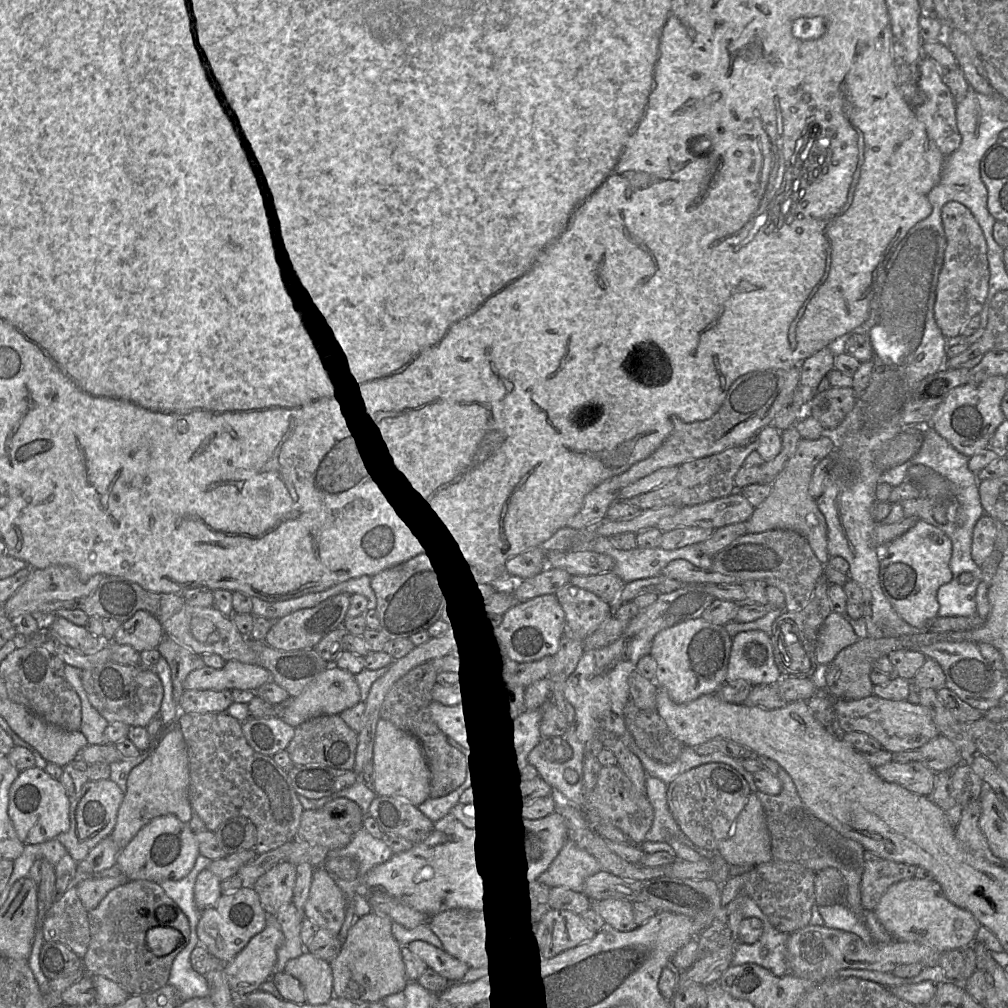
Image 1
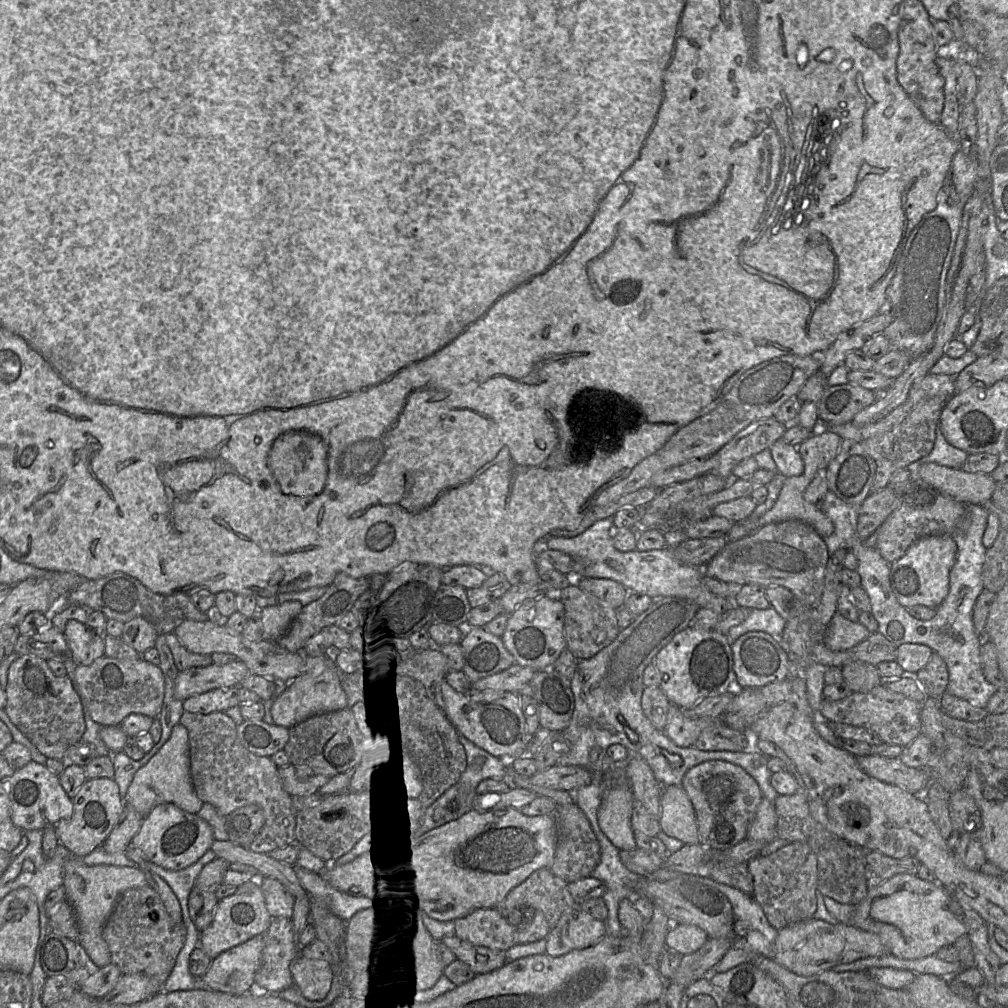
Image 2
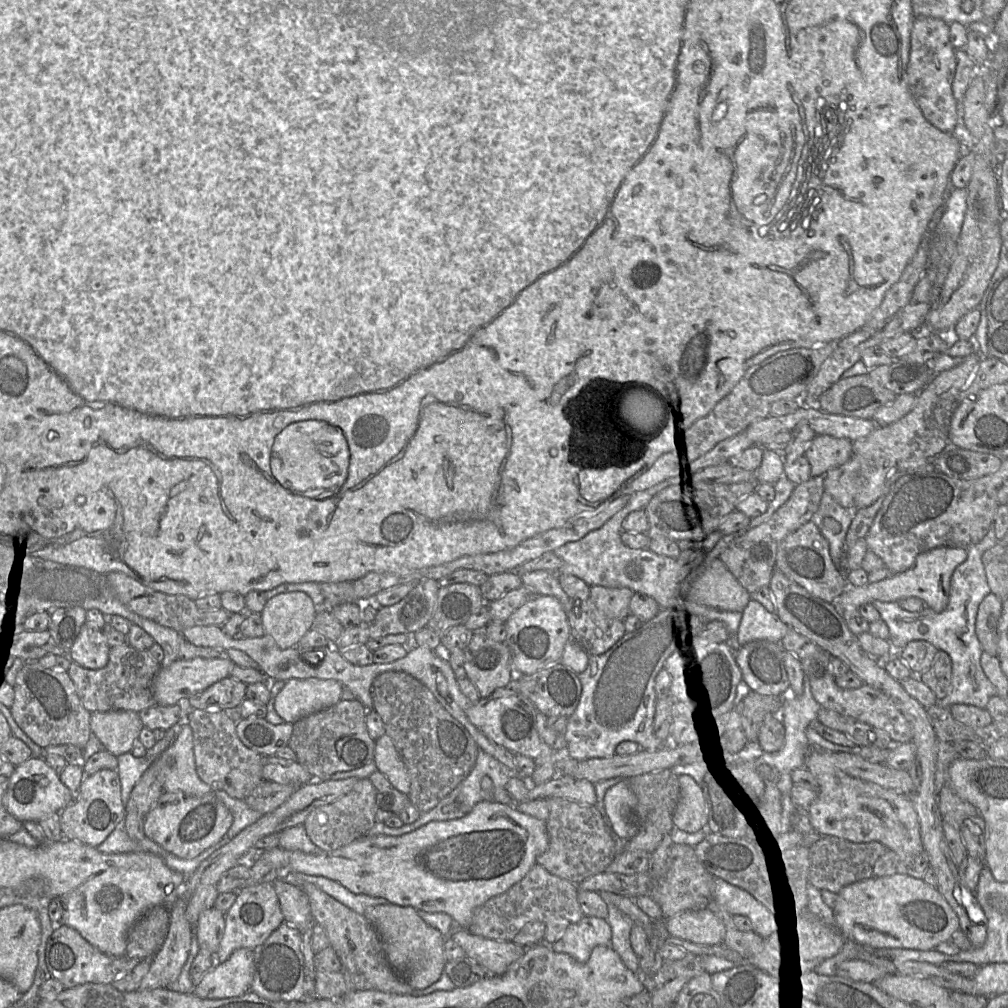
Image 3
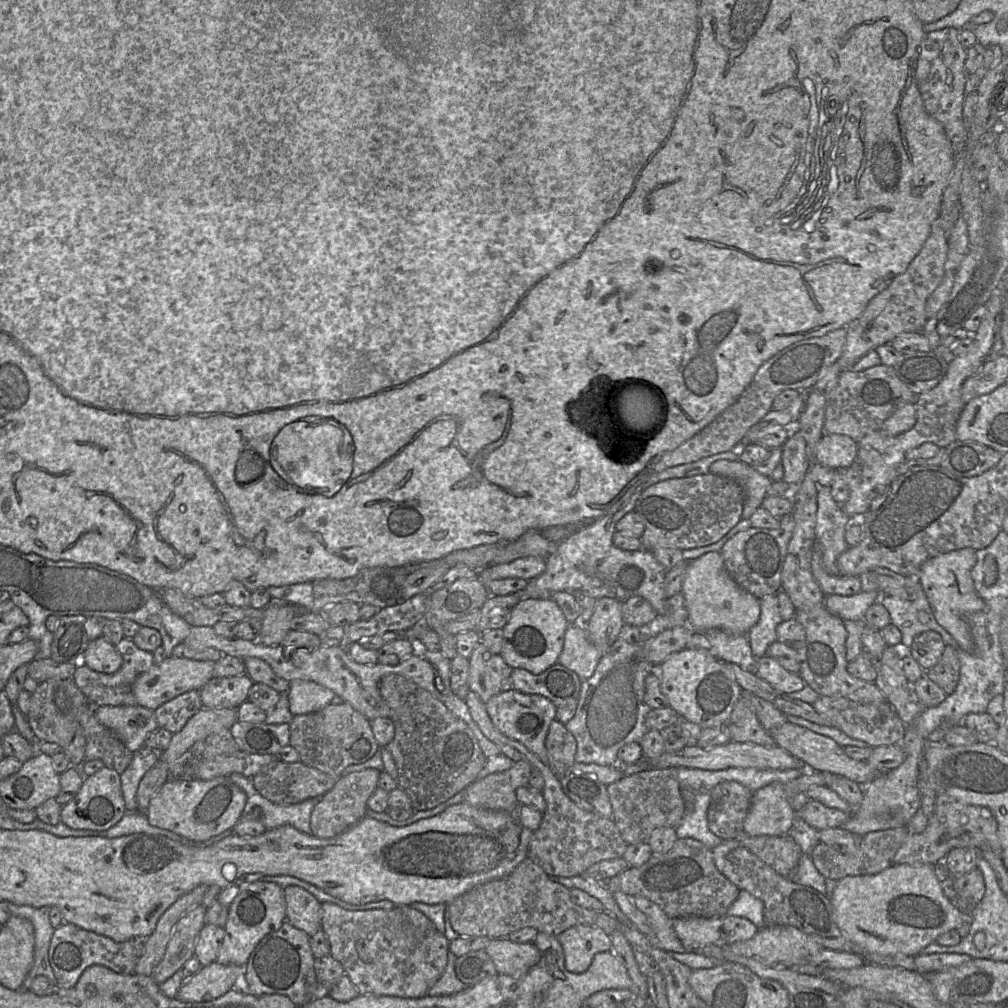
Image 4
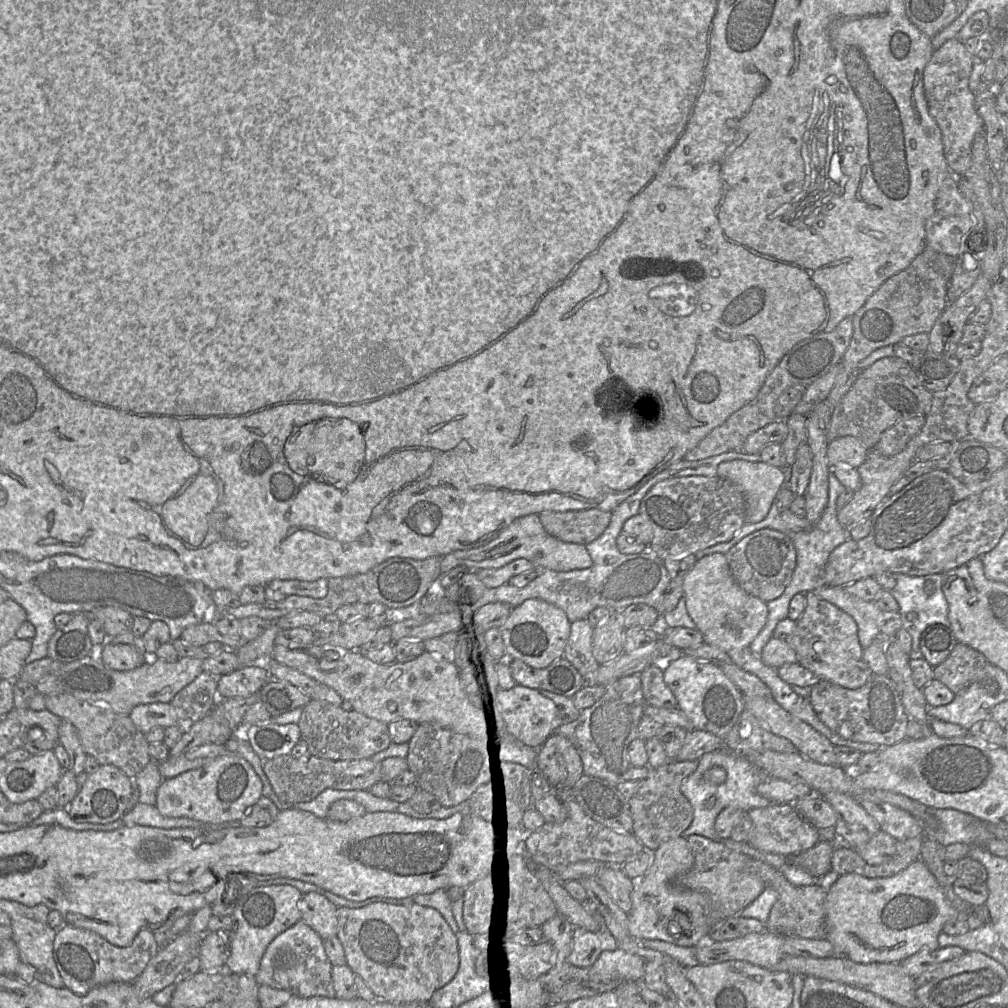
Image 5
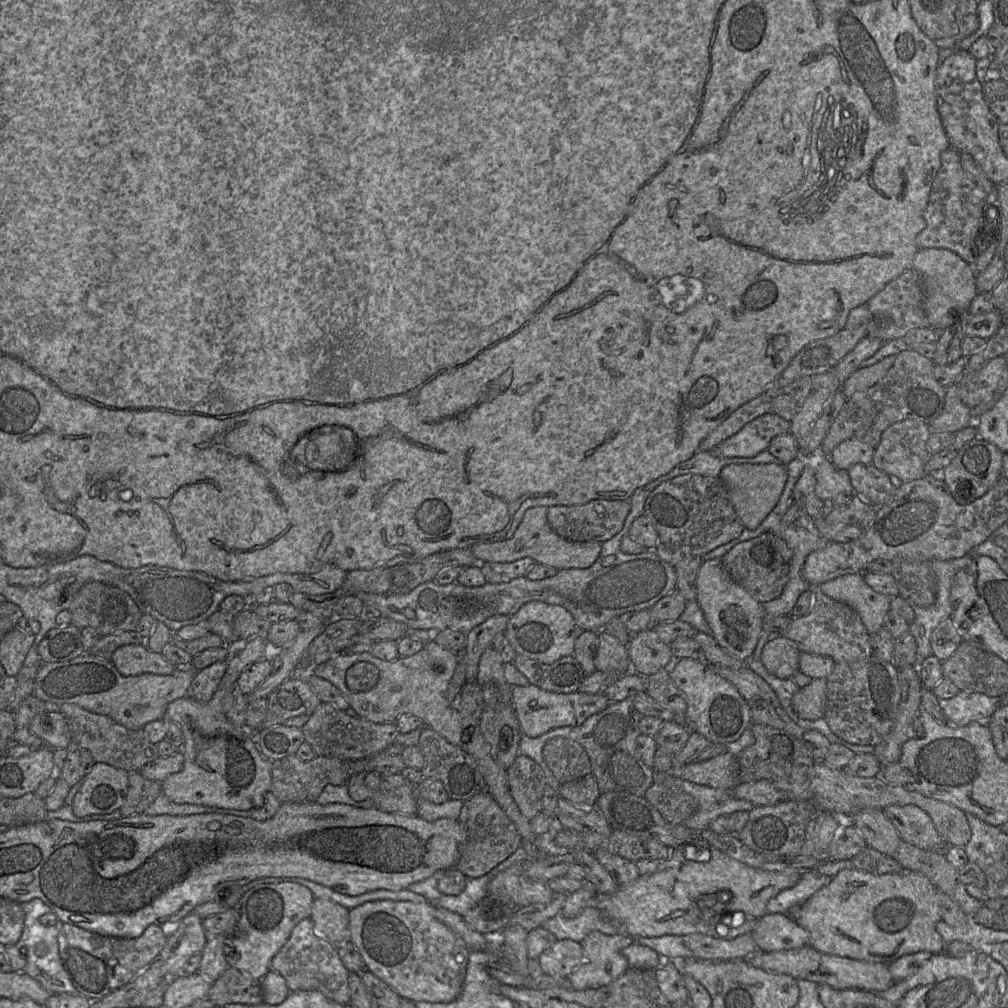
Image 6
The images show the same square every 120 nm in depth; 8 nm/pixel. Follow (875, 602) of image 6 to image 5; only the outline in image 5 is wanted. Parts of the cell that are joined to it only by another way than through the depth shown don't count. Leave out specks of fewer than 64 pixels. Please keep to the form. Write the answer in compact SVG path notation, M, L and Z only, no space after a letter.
M825 585L813 592L820 599L826 600L849 614L858 627L858 638L866 649L880 636L879 615L881 610L873 601L865 601L848 593L844 586Z

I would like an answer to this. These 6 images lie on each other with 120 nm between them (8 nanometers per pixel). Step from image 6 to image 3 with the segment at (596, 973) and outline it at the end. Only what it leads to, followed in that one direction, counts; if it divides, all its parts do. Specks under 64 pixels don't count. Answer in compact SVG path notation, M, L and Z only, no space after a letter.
M583 917L568 926L562 936L551 944L551 949L585 963L595 947L610 945L610 942L611 928L605 919Z

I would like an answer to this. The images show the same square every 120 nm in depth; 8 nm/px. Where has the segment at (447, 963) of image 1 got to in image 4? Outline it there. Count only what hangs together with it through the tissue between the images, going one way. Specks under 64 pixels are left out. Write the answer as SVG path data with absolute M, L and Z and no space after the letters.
M509 938L492 939L485 951L498 974L517 976L535 966L541 953L533 943L514 943Z

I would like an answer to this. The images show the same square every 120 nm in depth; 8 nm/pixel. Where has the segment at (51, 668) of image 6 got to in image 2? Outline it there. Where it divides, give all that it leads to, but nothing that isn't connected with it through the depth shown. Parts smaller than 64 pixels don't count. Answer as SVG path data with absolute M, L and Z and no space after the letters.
M239 659L225 665L212 663L206 667L192 667L178 672L174 695L184 701L213 689L241 685L250 673L247 665Z

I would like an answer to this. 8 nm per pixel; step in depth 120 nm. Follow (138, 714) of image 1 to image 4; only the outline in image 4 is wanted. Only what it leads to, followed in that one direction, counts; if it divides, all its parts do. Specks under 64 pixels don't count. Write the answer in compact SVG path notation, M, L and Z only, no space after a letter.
M124 637L115 647L121 654L123 662L120 669L114 673L106 674L95 672L81 663L81 661L76 664L77 668L75 669L72 679L88 701L96 707L121 705L136 706L137 704L132 693L132 686L135 680L153 665L153 654L139 649L132 639Z

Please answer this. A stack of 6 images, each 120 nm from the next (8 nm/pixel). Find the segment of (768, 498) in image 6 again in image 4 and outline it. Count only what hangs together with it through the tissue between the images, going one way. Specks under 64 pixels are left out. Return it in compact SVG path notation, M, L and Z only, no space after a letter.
M718 460L710 467L710 473L726 476L737 481L744 490L743 519L749 519L762 505L773 480L757 472L751 465L740 460Z

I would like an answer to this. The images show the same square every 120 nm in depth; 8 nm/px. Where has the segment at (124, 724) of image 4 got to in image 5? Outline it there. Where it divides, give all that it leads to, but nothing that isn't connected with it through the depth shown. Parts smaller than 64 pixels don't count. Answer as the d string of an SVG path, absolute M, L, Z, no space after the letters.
M171 703L141 704L132 709L129 717L143 734L155 727L164 730L178 725L178 717Z

